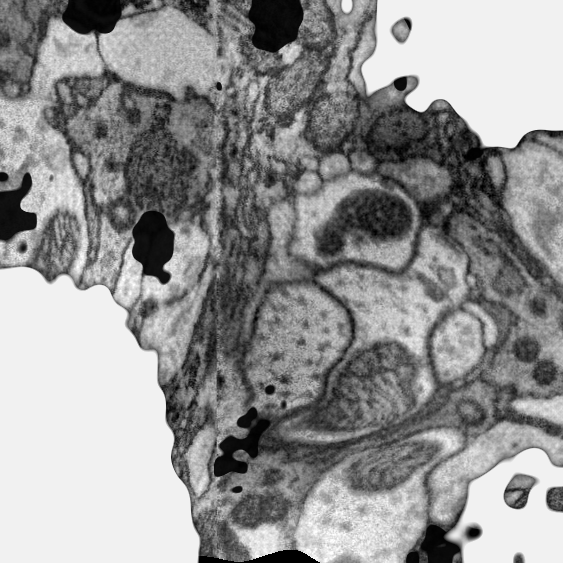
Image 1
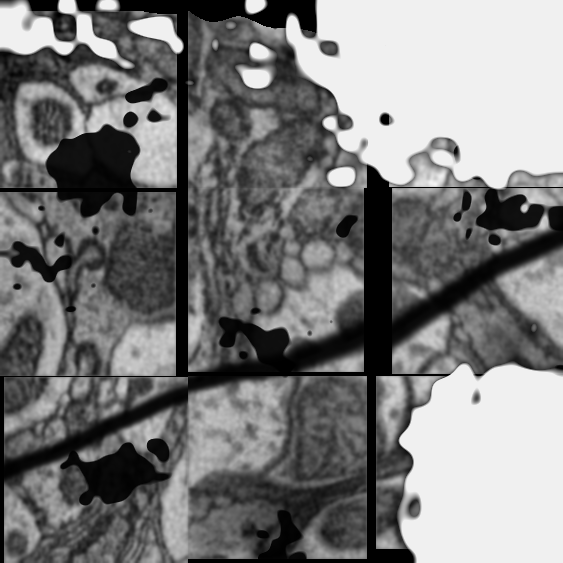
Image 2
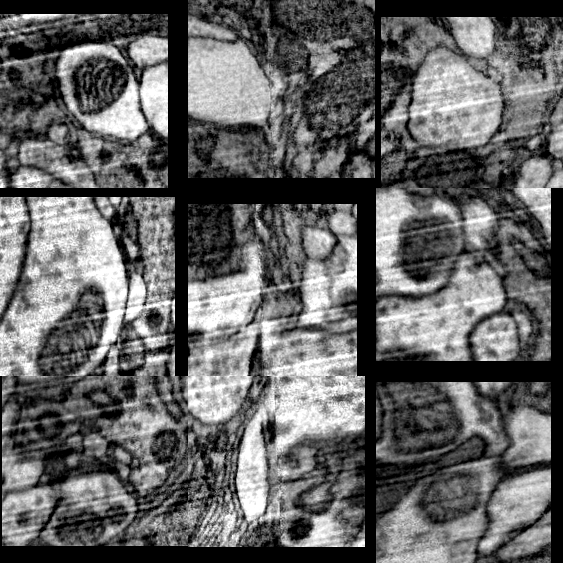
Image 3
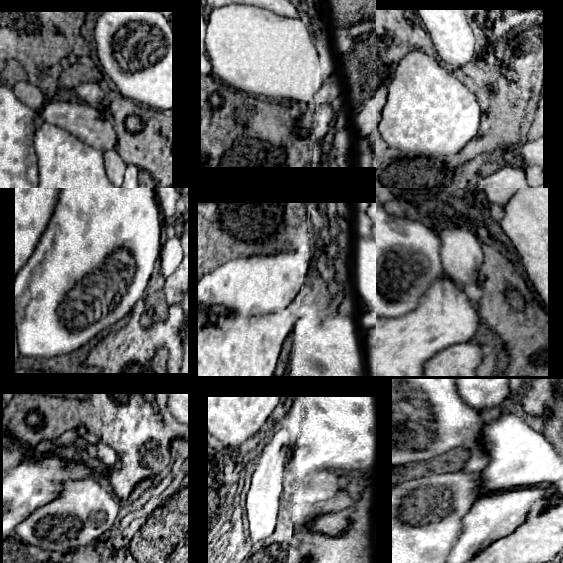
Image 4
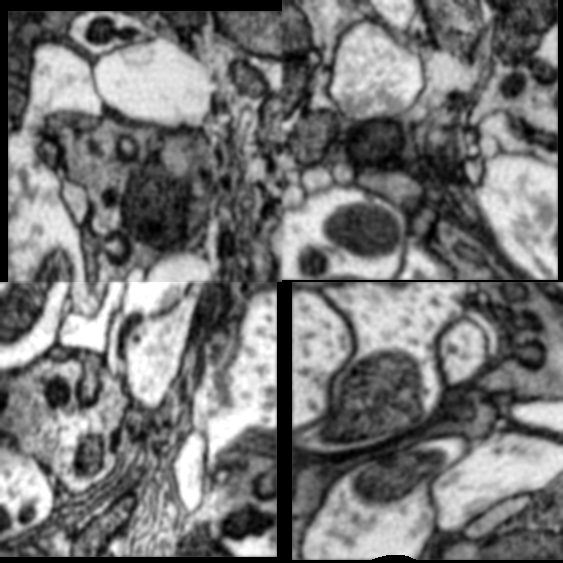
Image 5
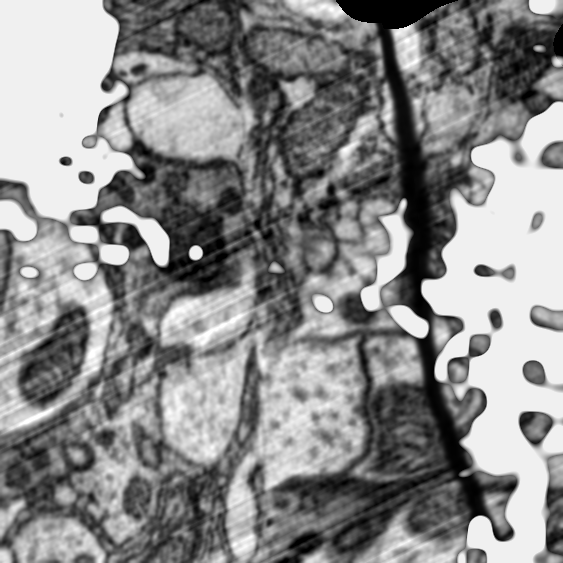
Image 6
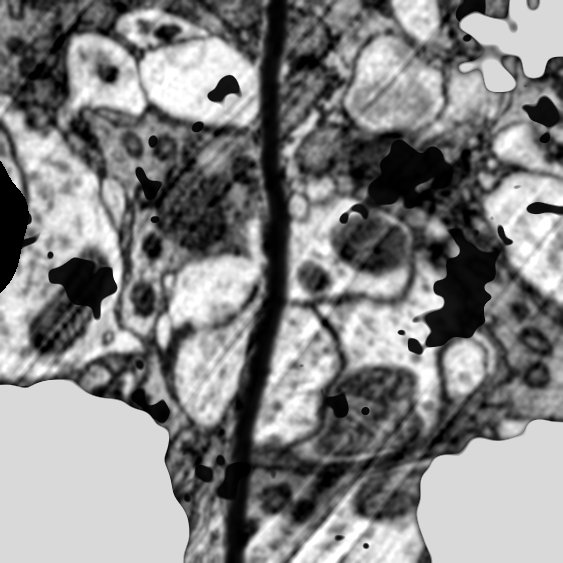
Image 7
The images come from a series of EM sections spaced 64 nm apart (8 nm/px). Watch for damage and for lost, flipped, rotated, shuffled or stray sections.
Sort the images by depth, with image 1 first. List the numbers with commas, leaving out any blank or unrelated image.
1, 5, 7, 2, 6, 3, 4

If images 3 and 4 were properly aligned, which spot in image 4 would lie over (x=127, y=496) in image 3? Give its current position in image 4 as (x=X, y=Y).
(x=108, y=500)

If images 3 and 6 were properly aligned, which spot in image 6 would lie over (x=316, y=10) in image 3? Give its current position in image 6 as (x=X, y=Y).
(x=286, y=46)

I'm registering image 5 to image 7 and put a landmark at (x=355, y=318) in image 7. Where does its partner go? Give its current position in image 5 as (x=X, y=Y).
(x=363, y=304)

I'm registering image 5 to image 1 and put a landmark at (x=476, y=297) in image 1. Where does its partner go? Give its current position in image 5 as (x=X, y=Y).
(x=479, y=304)

